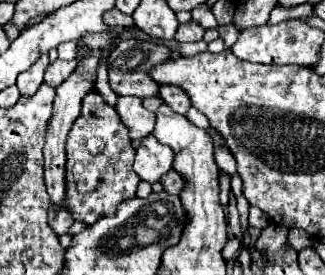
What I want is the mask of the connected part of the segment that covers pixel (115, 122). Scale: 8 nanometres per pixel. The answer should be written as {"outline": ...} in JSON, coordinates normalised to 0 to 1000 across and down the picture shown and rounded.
{"outline":[[[274,335],[206,495],[206,764],[231,800],[292,815],[317,785],[348,785],[366,735],[415,713],[428,647],[409,625],[409,567],[397,465],[372,444],[360,400],[305,335]]]}

